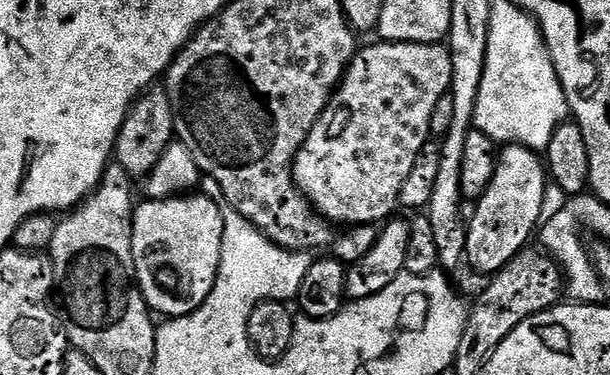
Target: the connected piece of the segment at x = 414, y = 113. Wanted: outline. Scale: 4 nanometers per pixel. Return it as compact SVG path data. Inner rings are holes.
M377 41L355 54L338 90L320 113L306 143L296 153L292 168L293 186L299 187L314 210L331 224L378 225L389 220L400 207L400 188L420 149L431 138L430 122L436 101L450 90L452 57L442 43L388 43Z

